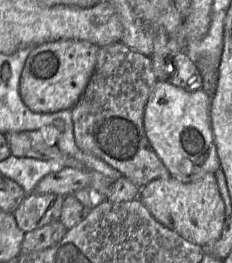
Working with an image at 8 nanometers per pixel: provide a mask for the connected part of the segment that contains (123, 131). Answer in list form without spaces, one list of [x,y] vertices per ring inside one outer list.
[[[122,41],[101,47],[94,72],[78,102],[71,108],[76,145],[84,152],[106,162],[137,187],[156,179],[171,177],[169,170],[152,148],[144,130],[144,111],[151,91],[158,81],[150,57],[134,51]]]

